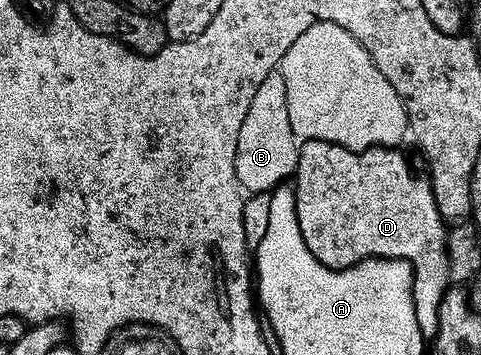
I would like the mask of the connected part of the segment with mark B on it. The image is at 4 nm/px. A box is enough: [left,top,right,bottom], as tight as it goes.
[236,69,299,193]

